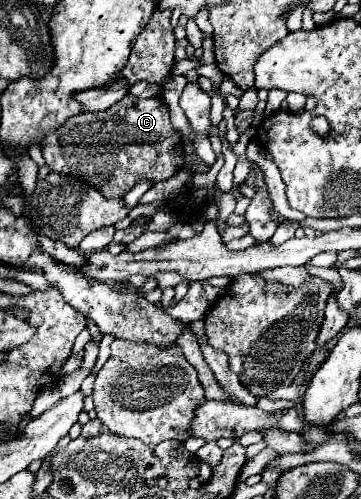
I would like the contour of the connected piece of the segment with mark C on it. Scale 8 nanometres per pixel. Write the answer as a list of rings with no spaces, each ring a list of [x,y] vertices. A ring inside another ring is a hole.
[[[131,93],[105,111],[87,113],[87,115],[81,113],[81,115],[69,117],[59,129],[55,129],[53,133],[47,133],[41,139],[41,153],[51,171],[79,177],[85,183],[99,189],[109,199],[121,199],[139,179],[155,179],[155,181],[169,179],[185,163],[183,139],[181,139],[181,133],[175,131],[169,121],[169,107],[159,97],[139,99],[139,97],[133,97]]]

